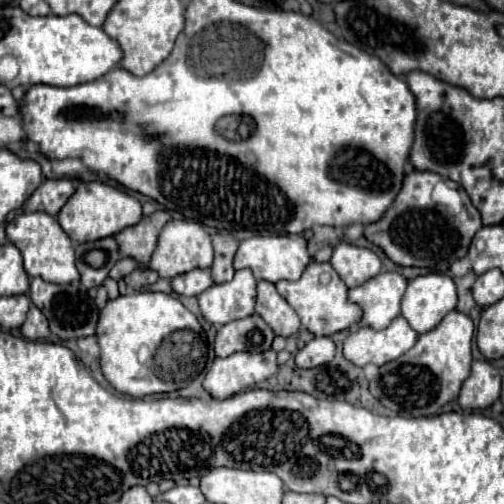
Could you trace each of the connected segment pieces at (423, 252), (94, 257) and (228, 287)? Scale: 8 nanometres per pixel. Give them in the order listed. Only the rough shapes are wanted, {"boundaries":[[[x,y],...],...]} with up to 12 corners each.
{"boundaries":[[[410,171],[364,237],[398,265],[446,273],[482,227],[432,201],[430,171]],[[114,237],[76,243],[86,289],[98,287],[122,257]],[[236,271],[198,295],[206,321],[224,325],[254,313],[256,279]]]}

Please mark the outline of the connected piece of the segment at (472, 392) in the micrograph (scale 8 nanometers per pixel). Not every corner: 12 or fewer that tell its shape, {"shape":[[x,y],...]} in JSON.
{"shape":[[474,361],[458,403],[486,409],[502,389],[502,373]]}

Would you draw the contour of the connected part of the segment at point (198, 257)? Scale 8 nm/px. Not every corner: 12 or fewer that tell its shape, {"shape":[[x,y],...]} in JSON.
{"shape":[[192,219],[160,231],[148,267],[172,279],[212,265],[212,241]]}

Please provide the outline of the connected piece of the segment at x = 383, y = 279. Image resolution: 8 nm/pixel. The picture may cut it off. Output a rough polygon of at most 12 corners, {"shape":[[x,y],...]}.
{"shape":[[384,271],[350,299],[360,325],[386,329],[400,315],[408,279]]}

